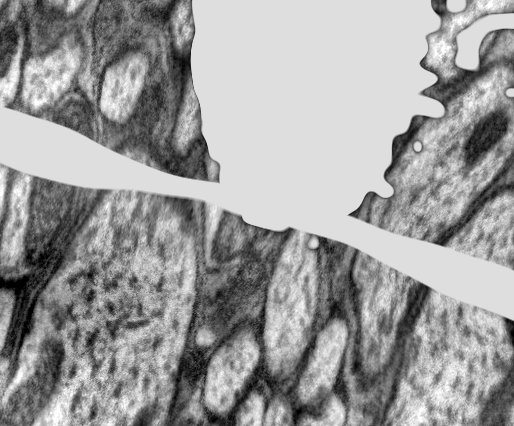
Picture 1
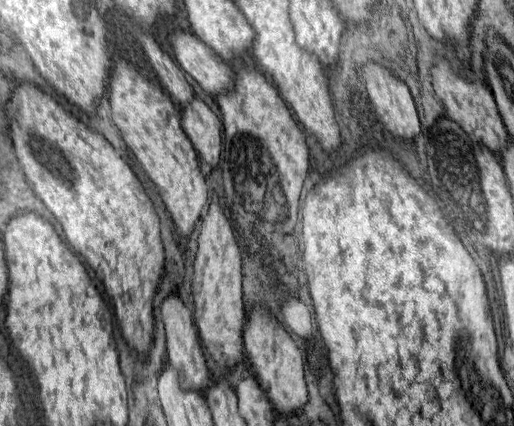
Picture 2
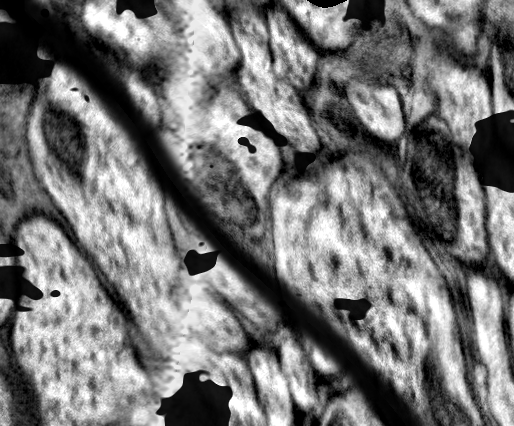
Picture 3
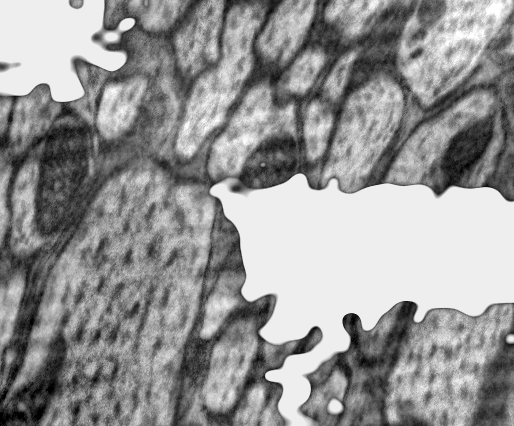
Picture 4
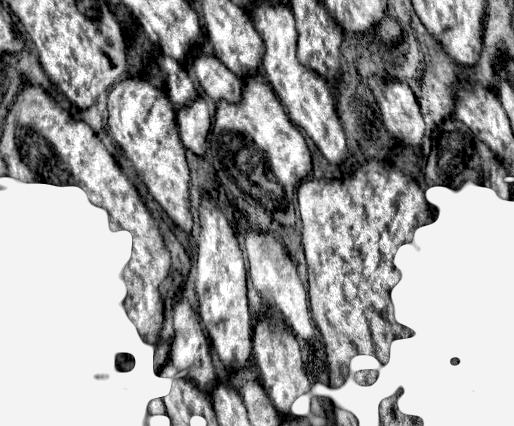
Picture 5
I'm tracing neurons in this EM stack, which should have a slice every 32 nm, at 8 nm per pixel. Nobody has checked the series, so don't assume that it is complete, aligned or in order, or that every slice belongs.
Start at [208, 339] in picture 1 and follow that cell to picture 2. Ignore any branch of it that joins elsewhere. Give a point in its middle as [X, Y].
[298, 317]

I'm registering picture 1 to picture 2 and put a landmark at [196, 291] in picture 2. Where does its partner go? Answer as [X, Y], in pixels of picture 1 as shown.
[314, 312]

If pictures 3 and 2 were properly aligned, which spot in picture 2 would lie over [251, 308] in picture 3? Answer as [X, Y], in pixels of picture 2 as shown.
[216, 346]

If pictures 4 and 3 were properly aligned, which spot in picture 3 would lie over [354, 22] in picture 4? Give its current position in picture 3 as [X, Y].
[141, 51]

